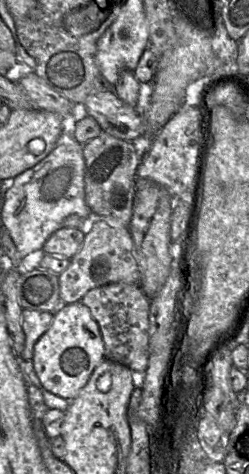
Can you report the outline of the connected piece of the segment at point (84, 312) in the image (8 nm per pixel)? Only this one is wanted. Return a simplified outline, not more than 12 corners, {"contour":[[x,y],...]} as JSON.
{"contour":[[81,301],[61,304],[34,346],[44,388],[69,401],[104,359]]}

